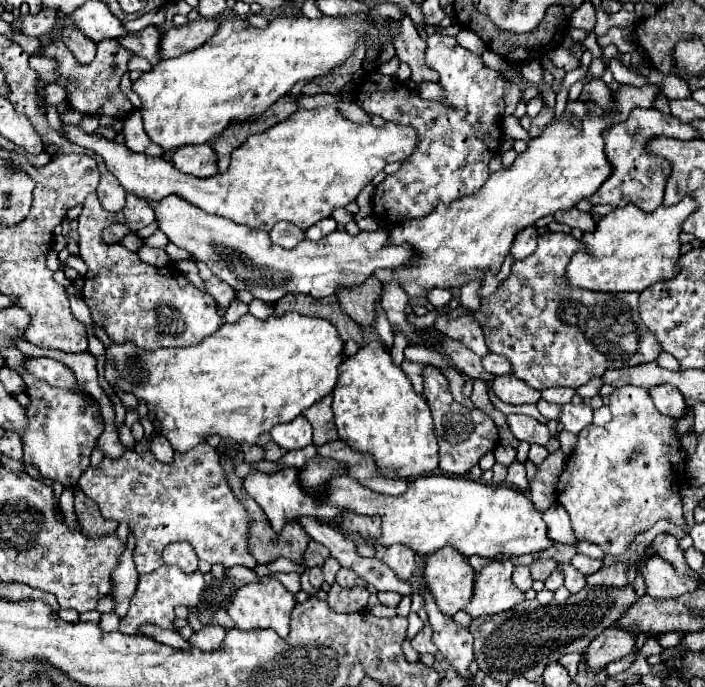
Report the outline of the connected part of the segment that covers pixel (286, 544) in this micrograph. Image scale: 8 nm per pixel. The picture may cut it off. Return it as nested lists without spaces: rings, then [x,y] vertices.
[[[248,499],[246,507],[254,511],[252,535],[250,535],[250,551],[258,563],[270,563],[278,557],[288,557],[294,563],[304,563],[304,549],[310,543],[310,537],[300,529],[298,523],[288,523],[282,535],[276,535],[270,527],[268,519],[260,513],[260,507]]]

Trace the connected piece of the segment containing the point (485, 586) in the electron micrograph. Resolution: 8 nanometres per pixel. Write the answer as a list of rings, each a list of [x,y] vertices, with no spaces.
[[[510,559],[490,561],[478,575],[474,583],[472,601],[464,611],[476,619],[480,615],[496,615],[512,609],[524,601],[524,593],[512,583],[514,565]]]

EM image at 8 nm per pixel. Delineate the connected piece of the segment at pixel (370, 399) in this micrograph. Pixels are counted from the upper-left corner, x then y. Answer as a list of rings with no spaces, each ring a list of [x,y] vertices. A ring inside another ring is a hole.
[[[370,341],[356,355],[346,357],[340,363],[340,377],[332,391],[332,411],[338,427],[338,437],[360,453],[372,453],[380,473],[392,473],[392,477],[420,477],[438,467],[438,441],[434,435],[430,407],[422,395],[412,389],[412,383],[404,371],[392,363],[390,353],[380,341]]]

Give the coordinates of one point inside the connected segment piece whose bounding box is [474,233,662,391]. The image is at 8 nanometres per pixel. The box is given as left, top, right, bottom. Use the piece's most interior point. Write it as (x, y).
(555, 336)

